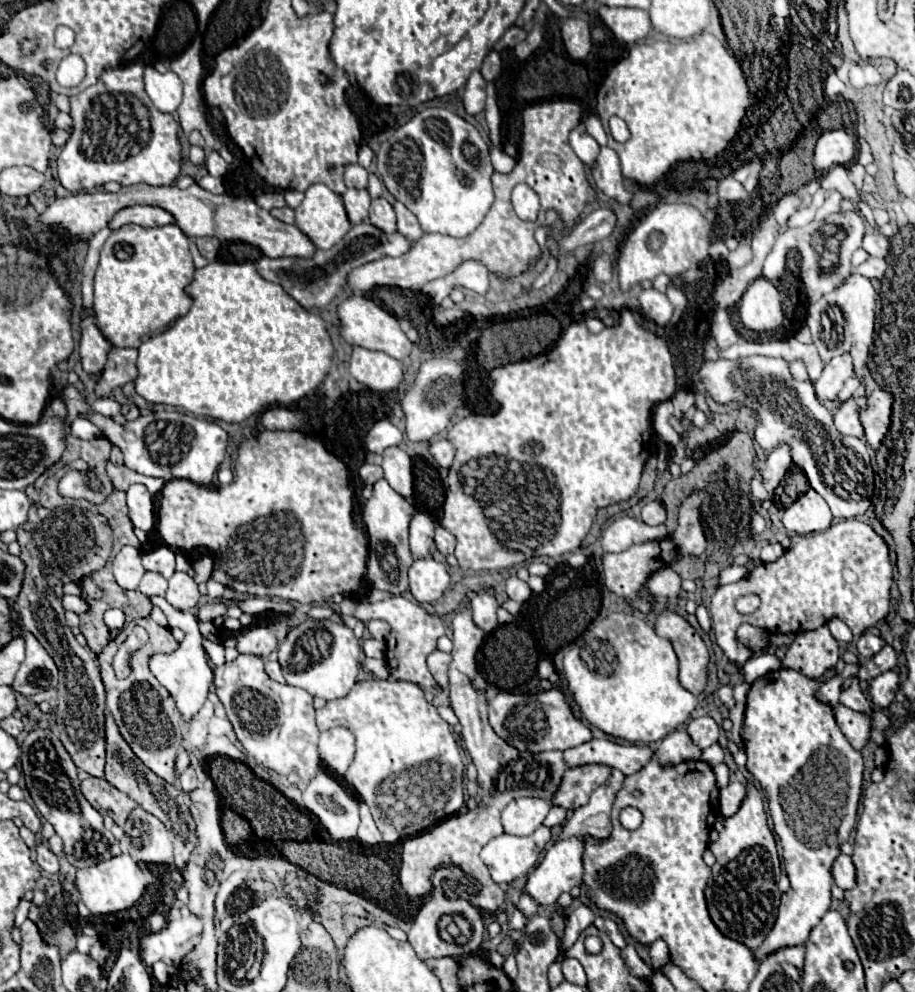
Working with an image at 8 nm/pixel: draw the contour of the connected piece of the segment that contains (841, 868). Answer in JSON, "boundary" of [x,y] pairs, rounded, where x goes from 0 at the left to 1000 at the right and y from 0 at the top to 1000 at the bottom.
{"boundary":[[[918,861],[911,871],[909,871],[909,883],[911,883],[911,889],[920,895],[920,897],[927,897],[936,891],[936,877],[933,877],[933,871],[929,867],[929,863],[922,863]]]}

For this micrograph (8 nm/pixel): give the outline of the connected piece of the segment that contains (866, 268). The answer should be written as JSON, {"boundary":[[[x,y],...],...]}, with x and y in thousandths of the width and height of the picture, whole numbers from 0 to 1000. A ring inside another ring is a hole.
{"boundary":[[[951,258],[944,266],[940,266],[936,272],[933,272],[936,276],[942,276],[942,278],[946,278],[946,280],[960,280],[960,282],[964,282],[964,278],[966,278],[966,274],[968,274],[968,262],[966,260],[957,260],[957,258]]]}

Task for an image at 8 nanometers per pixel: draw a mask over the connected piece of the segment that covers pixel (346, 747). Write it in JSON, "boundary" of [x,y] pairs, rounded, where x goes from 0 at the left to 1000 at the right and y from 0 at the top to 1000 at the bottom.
{"boundary":[[[361,734],[350,740],[350,764],[372,782],[378,780],[380,772],[387,766],[389,746],[380,734]]]}

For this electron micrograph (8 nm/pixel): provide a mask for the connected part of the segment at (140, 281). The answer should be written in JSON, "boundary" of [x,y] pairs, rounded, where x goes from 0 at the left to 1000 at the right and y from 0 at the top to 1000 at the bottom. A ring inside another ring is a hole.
{"boundary":[[[140,226],[120,236],[109,254],[109,266],[103,278],[103,315],[107,331],[127,351],[151,351],[160,341],[179,335],[192,321],[208,313],[210,298],[203,290],[210,286],[214,270],[205,246],[205,240],[192,226],[170,230]]]}

